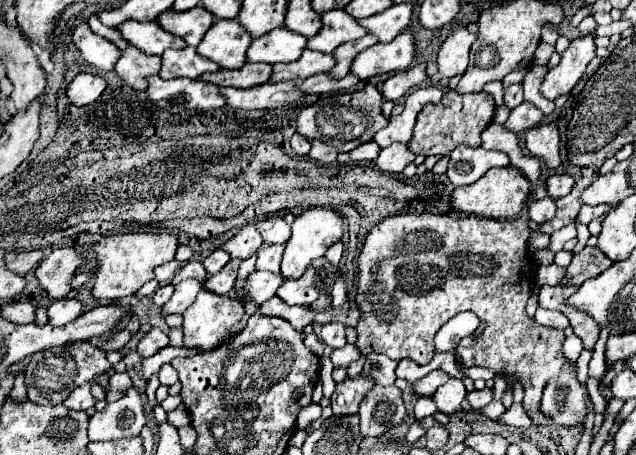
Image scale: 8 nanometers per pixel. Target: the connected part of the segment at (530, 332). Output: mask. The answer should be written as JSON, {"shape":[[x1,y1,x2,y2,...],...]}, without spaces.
{"shape":[[407,213,387,217,377,223,359,255,359,281,357,305,361,319,357,323,357,347,363,355,383,353,391,359,411,359,417,365,427,365,433,359,433,337,437,329,461,311,473,311,487,323,485,331,473,339,467,337,457,347,457,357,465,367,485,367,497,375,515,377,523,389,523,407,535,425,549,425,553,419,541,411,541,395,551,377,563,371,565,333,559,329,543,327,525,313,525,303,531,295,531,273,537,263,527,253,525,241,529,231,529,217,523,213,515,219,483,219,473,215,435,215,435,213]]}

